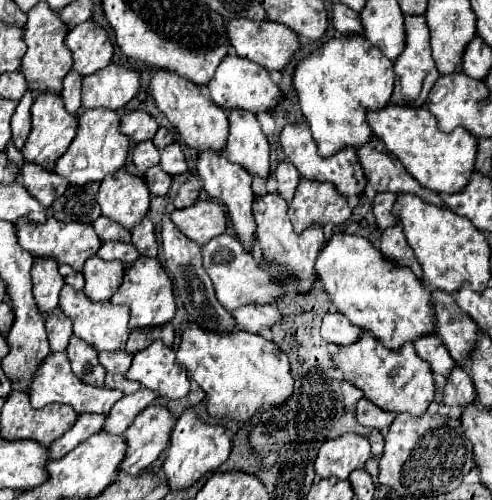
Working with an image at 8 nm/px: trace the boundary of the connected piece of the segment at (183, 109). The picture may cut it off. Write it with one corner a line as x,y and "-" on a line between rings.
152,70
152,80
150,80
150,92
152,98
158,106
160,112
166,114
166,118
170,120
170,124
180,132
180,138
184,144
192,146
196,152
202,150
222,150
226,146
226,138
228,138
228,118
224,114
224,110
220,110
220,106
216,106
210,98
204,96
202,88
186,78
180,78
180,74
176,74
174,70

